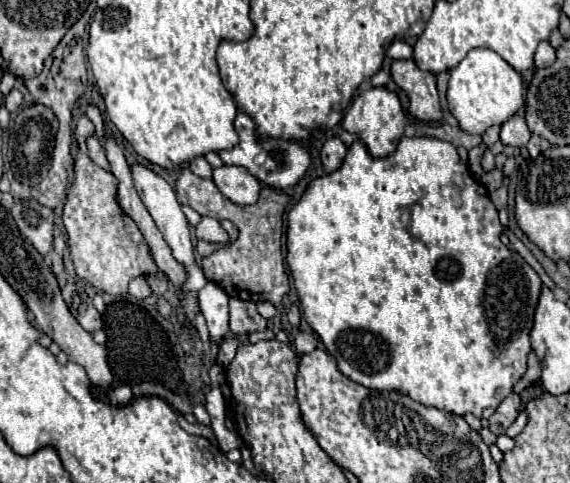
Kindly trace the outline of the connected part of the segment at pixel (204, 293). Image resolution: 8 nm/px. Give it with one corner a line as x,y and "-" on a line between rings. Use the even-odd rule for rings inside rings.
208,282
198,292
200,310
206,318
212,342
222,342
226,338
226,334
230,332
230,328
228,328
228,300
230,300
230,296
214,282

